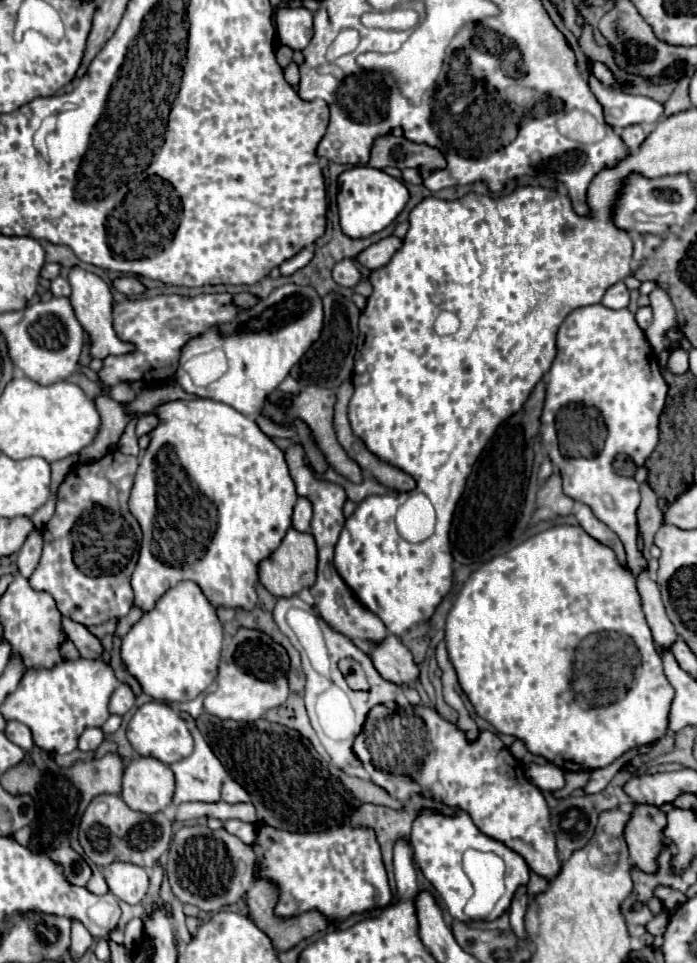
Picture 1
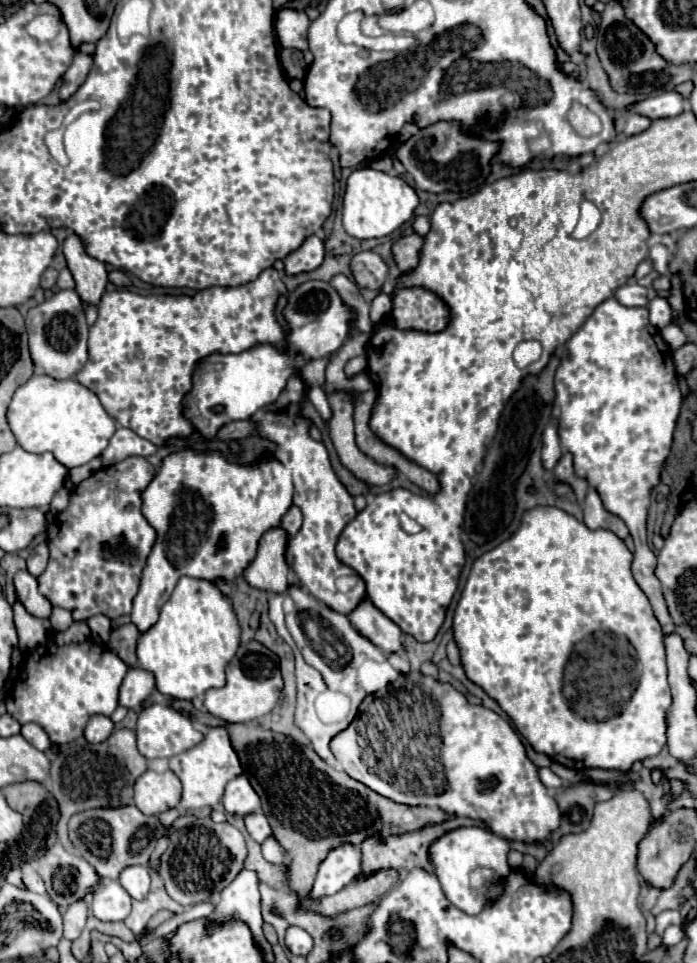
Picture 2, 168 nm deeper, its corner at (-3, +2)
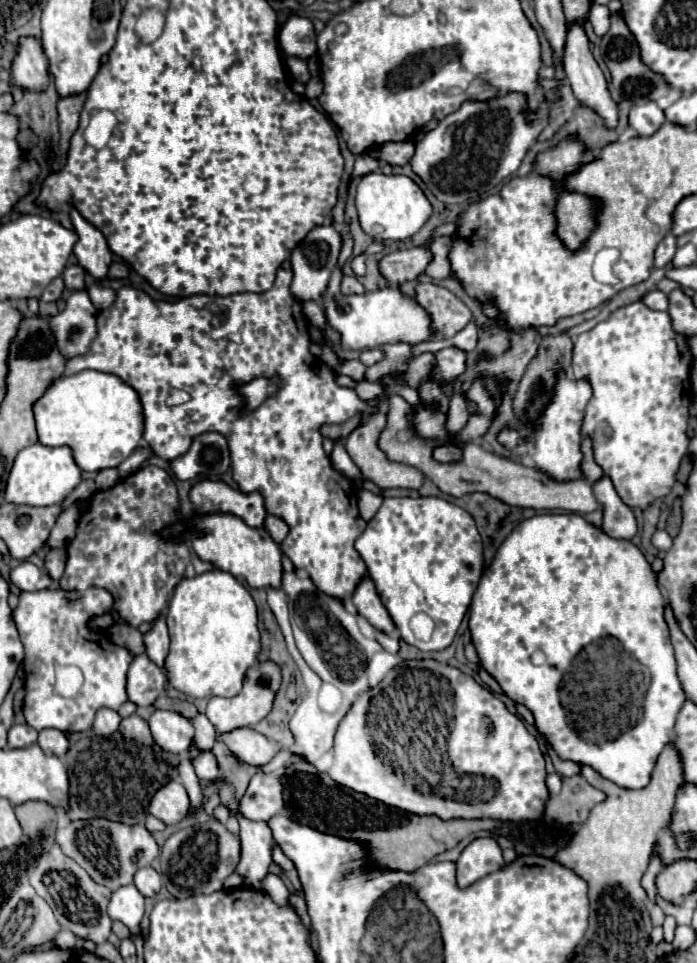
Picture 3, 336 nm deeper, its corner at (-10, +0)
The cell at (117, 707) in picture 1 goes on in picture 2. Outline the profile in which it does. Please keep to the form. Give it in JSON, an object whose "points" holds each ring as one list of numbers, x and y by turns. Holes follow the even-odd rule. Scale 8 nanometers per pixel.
{"points":[[133,666,129,668,119,688,119,704,125,708,137,708,151,696,153,690,155,690,153,674,149,670]]}

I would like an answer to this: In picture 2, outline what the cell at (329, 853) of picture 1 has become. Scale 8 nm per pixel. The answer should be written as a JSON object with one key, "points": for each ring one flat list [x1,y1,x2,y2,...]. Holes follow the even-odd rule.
{"points":[[341,844,339,848,331,850,327,860,319,866,313,890,309,896,323,898,339,892,351,880,359,878,361,874,361,852,353,844]]}

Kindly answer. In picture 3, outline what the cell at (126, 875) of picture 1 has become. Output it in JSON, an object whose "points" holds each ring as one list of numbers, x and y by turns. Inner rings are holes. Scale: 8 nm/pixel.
{"points":[[146,866,146,868,140,868,134,876,134,886,140,890,140,894,144,896,156,896,160,886,162,886,162,880,160,880,160,874,152,868,152,866]]}

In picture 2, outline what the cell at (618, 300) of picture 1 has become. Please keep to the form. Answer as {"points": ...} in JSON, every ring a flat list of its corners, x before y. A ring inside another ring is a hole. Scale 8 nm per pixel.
{"points":[[631,282,631,284,625,284,621,286,617,292,615,292,615,298,623,304,623,306,647,306,649,300,647,300,647,288]]}

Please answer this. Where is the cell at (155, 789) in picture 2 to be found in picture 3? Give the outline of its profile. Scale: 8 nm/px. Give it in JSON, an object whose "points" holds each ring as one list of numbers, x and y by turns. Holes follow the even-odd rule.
{"points":[[172,780,152,796,148,812,166,824,178,824,180,820,186,818,188,808,190,800,186,788,180,782]]}

